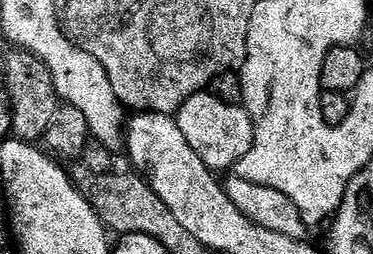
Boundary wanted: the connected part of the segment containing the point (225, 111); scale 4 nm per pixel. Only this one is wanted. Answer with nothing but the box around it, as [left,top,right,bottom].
[174,92,255,172]

